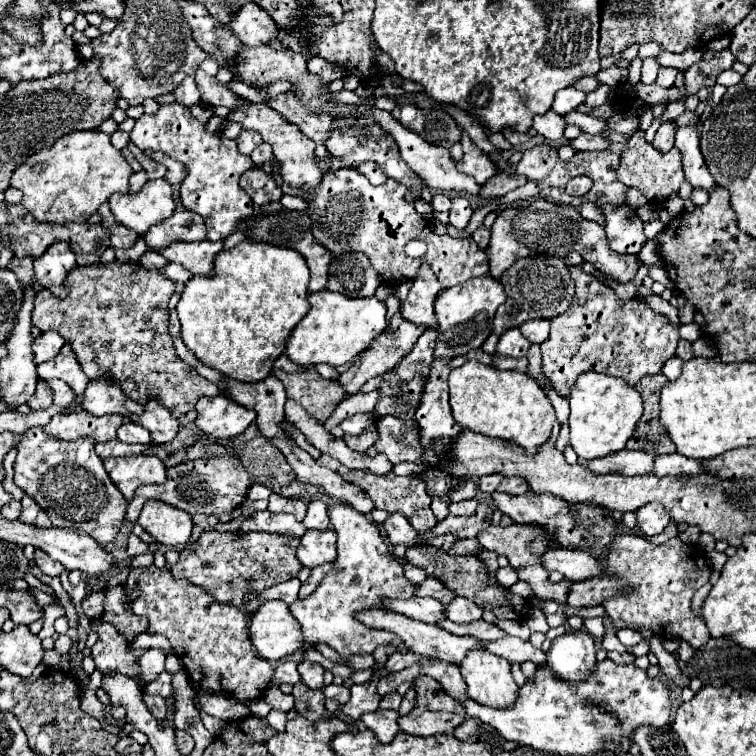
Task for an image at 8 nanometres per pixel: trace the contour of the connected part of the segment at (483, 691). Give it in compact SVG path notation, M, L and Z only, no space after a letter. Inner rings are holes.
M488 650L468 652L460 672L468 684L468 696L478 704L508 708L518 700L518 684L510 674L510 664Z

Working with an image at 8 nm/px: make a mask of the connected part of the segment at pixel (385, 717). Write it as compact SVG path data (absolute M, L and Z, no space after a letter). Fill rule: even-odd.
M376 710L362 716L362 722L376 734L382 744L388 744L400 730L398 726L398 712L396 710Z

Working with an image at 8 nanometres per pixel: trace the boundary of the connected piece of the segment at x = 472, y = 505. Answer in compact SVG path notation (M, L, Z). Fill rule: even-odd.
M470 498L470 500L460 500L460 502L452 502L450 504L450 514L452 516L472 516L478 508L478 500Z

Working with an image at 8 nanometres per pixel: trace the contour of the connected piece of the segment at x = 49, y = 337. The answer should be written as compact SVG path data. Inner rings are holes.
M58 332L40 334L38 338L34 338L34 344L32 344L34 364L42 364L42 362L52 360L60 352L62 346L64 346L64 340L62 340L62 336Z

